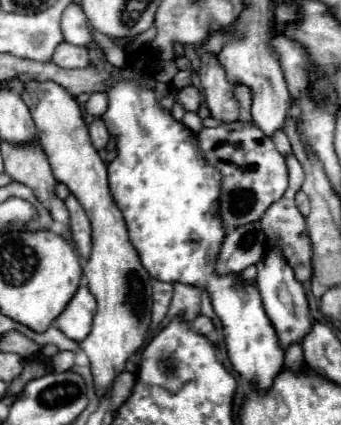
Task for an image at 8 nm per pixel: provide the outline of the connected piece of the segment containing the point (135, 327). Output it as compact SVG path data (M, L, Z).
M45 81L25 83L21 97L37 125L39 143L49 159L53 175L63 183L83 205L93 227L93 251L83 273L89 279L89 291L97 299L97 313L93 317L91 333L79 343L91 361L93 385L97 397L105 397L113 387L117 375L125 371L125 363L143 347L151 323L151 283L149 273L141 267L137 249L129 243L129 233L121 209L109 191L107 167L91 143L89 127L83 121L83 111L73 95L59 83Z

